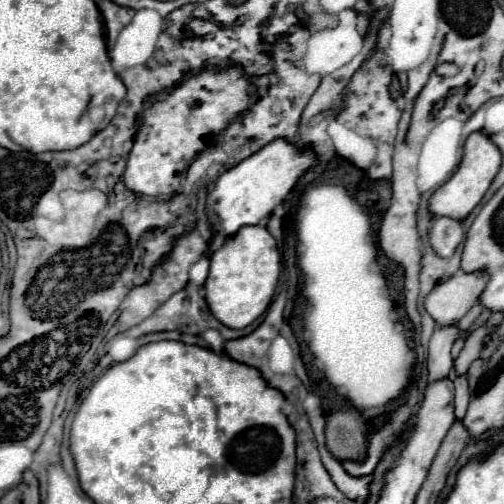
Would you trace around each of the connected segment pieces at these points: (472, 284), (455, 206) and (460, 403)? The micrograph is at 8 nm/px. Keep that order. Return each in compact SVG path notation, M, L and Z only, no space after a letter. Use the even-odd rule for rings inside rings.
M487 270L457 272L427 294L425 308L435 318L437 326L457 324L481 296L487 282Z
M483 132L469 134L465 142L465 154L463 154L463 160L457 172L443 186L439 186L429 200L429 210L433 212L433 216L451 216L451 218L463 220L481 202L481 198L489 190L495 174L501 168L501 160L503 160L501 150L493 144L493 140L487 134Z
M461 374L459 378L453 380L455 382L455 416L461 420L467 412L467 406L469 406L469 378L467 374Z

